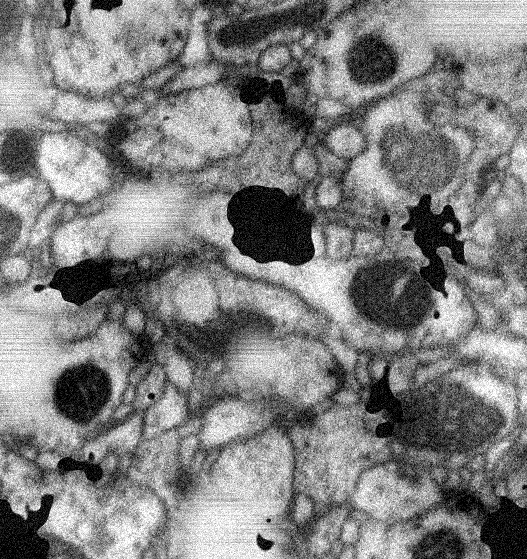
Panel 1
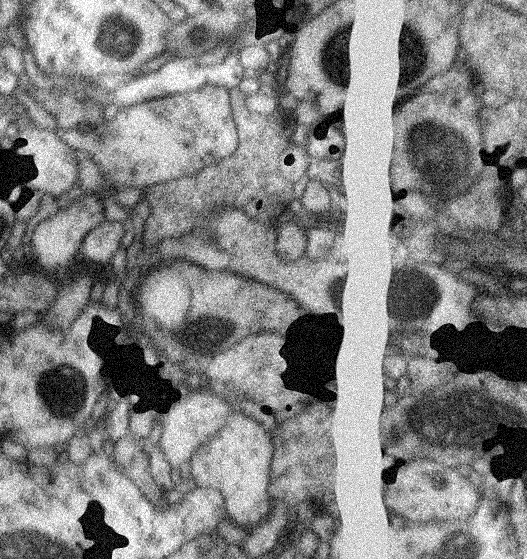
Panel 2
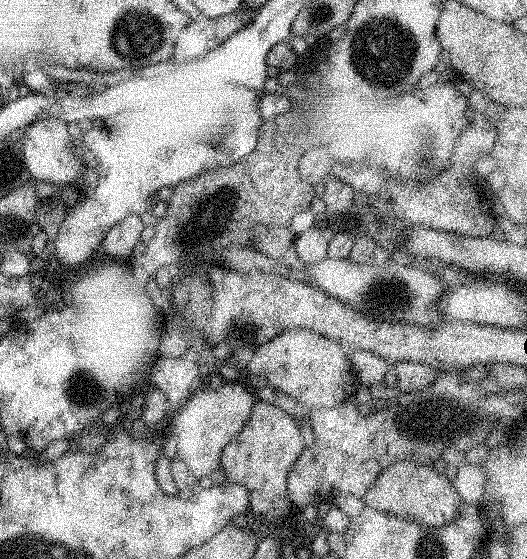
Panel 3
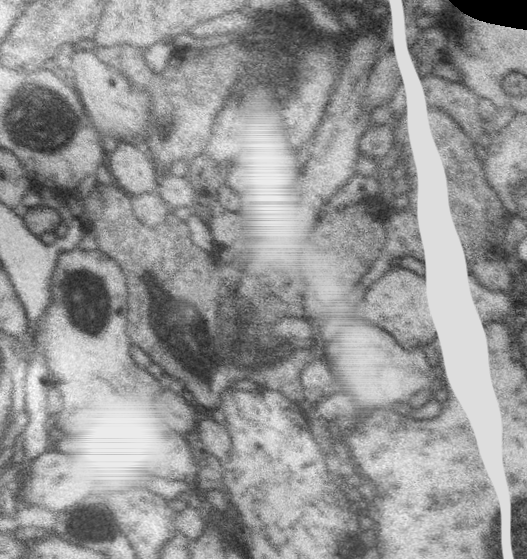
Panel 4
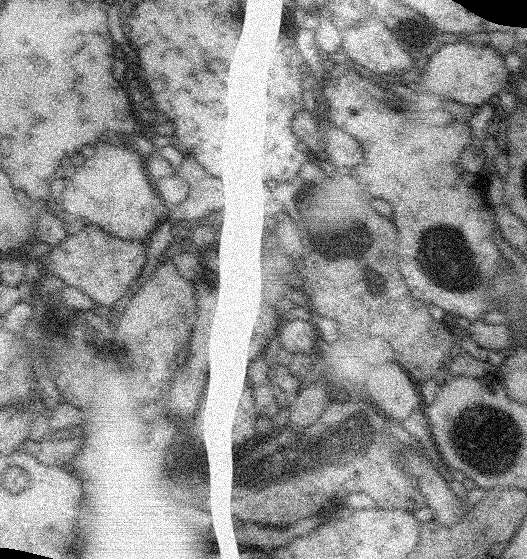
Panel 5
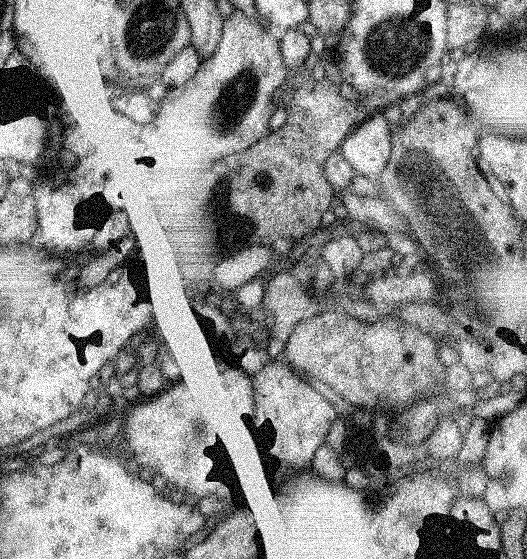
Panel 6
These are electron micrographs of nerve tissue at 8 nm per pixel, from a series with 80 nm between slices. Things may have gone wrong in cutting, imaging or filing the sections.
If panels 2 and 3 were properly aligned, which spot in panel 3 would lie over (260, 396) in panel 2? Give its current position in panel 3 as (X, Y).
(292, 395)

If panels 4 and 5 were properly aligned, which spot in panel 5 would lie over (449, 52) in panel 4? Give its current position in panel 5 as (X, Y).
(79, 511)

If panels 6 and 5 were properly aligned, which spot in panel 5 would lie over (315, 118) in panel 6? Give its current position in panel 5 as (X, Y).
(424, 343)

